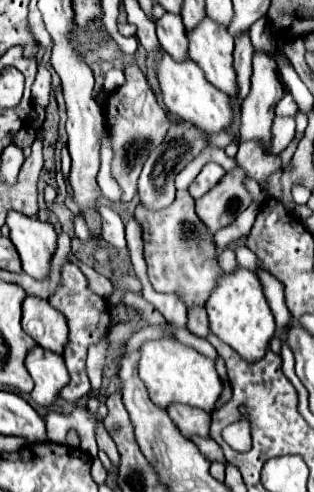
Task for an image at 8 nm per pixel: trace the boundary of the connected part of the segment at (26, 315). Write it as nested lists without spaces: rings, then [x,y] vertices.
[[[28,295],[22,303],[22,329],[44,349],[62,353],[68,341],[66,317],[46,299]]]

